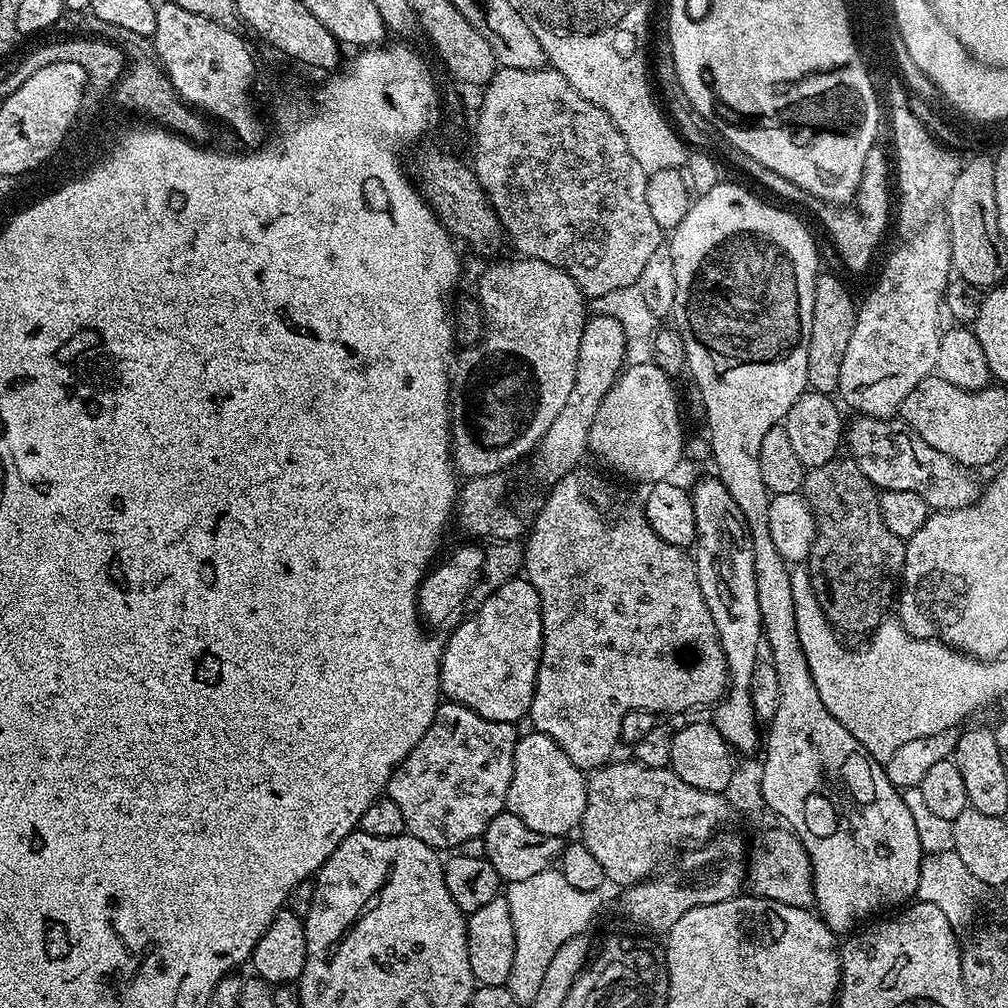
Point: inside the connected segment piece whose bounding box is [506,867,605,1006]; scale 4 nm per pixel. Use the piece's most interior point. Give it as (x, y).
(546, 911)

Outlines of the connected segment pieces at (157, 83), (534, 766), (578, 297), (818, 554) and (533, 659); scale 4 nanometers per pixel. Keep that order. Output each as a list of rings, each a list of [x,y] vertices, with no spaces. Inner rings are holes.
[[[91,12],[83,13],[80,20],[82,20],[83,26],[90,31],[87,33],[111,38],[114,44],[123,47],[126,59],[125,68],[112,92],[112,98],[115,98],[118,105],[134,114],[150,119],[147,121],[165,131],[175,132],[176,135],[191,140],[192,143],[204,144],[209,141],[207,140],[210,136],[207,124],[209,121],[201,113],[185,104],[174,92],[168,76],[155,60],[155,45],[152,43],[151,37],[131,33],[122,26],[110,26],[108,22]],[[144,44],[152,45],[144,48]]]
[[[528,730],[528,733],[521,735],[516,742],[514,750],[514,774],[510,778],[510,790],[508,791],[507,811],[512,812],[530,830],[538,830],[538,834],[547,836],[567,837],[567,832],[575,833],[580,826],[580,819],[586,810],[586,790],[588,781],[585,773],[566,758],[566,754],[546,734],[535,730]]]
[[[515,258],[515,259],[516,259],[516,260],[500,260],[500,259],[497,259],[497,260],[496,260],[496,261],[495,261],[495,262],[492,262],[492,263],[496,263],[496,262],[497,262],[497,264],[492,264],[492,265],[490,265],[490,266],[489,266],[489,268],[488,268],[488,269],[486,269],[486,270],[485,270],[485,272],[484,272],[484,273],[482,273],[482,274],[481,274],[481,276],[480,276],[480,281],[478,281],[478,282],[477,282],[477,284],[476,284],[476,296],[477,296],[477,297],[476,297],[476,296],[475,296],[475,299],[476,299],[476,300],[477,300],[477,301],[478,301],[478,303],[479,303],[479,305],[480,305],[480,310],[481,310],[481,312],[482,312],[482,314],[483,314],[483,315],[484,315],[484,318],[483,318],[483,320],[484,320],[484,335],[483,335],[483,336],[481,336],[481,338],[480,338],[480,341],[479,341],[479,342],[478,342],[478,343],[476,343],[476,344],[473,344],[473,345],[471,345],[471,346],[464,346],[464,347],[461,347],[461,348],[460,348],[460,349],[459,349],[459,351],[457,351],[457,352],[456,352],[456,353],[455,353],[455,356],[454,356],[454,359],[453,359],[453,360],[452,360],[452,361],[451,361],[451,364],[450,364],[450,379],[449,379],[449,382],[448,382],[448,418],[449,418],[449,421],[450,421],[450,447],[451,447],[451,450],[452,450],[452,462],[453,462],[453,465],[454,465],[454,467],[455,467],[455,469],[456,469],[456,471],[457,471],[457,473],[459,473],[459,475],[460,475],[460,476],[461,476],[461,477],[464,477],[464,478],[471,478],[471,477],[474,477],[474,476],[485,476],[485,475],[486,475],[486,474],[494,474],[494,473],[495,473],[495,472],[504,472],[504,471],[505,471],[505,470],[508,470],[508,467],[510,467],[510,466],[511,466],[511,464],[512,464],[512,463],[514,463],[514,462],[515,462],[515,460],[520,460],[520,459],[522,459],[522,458],[523,458],[523,456],[524,456],[524,455],[526,455],[526,454],[527,454],[527,452],[528,452],[528,455],[529,455],[529,453],[531,453],[531,452],[532,452],[532,451],[533,451],[533,449],[535,449],[535,447],[536,447],[536,445],[537,445],[537,444],[539,444],[539,443],[540,443],[540,439],[541,439],[541,438],[542,438],[542,437],[543,437],[543,436],[544,436],[544,435],[545,435],[545,434],[546,434],[546,430],[550,430],[550,422],[554,422],[554,417],[555,417],[555,416],[556,416],[556,415],[557,415],[557,414],[558,414],[558,413],[560,413],[560,412],[561,412],[561,410],[562,410],[562,406],[563,406],[563,404],[564,404],[564,403],[566,403],[566,398],[567,398],[567,396],[568,396],[568,395],[569,395],[569,394],[570,394],[570,390],[571,390],[571,388],[572,388],[572,387],[573,387],[573,386],[574,386],[574,374],[575,374],[575,373],[576,373],[576,371],[577,371],[577,370],[578,370],[578,342],[582,342],[582,330],[583,330],[583,329],[584,329],[584,322],[585,322],[585,319],[586,319],[586,297],[585,297],[585,295],[584,295],[584,293],[583,293],[583,292],[581,292],[581,291],[580,291],[580,288],[579,288],[579,287],[578,287],[578,285],[576,285],[576,283],[575,283],[575,282],[574,282],[574,278],[570,278],[570,274],[566,274],[566,273],[565,273],[565,272],[563,272],[563,271],[562,271],[562,270],[558,270],[558,266],[550,266],[550,262],[542,262],[542,261],[541,261],[541,260],[529,260],[529,259],[527,259],[527,258]]]
[[[837,458],[817,468],[807,469],[802,495],[816,519],[816,537],[806,561],[816,601],[837,633],[845,637],[867,637],[876,631],[879,624],[884,623],[889,615],[888,607],[891,604],[893,607],[894,593],[904,571],[905,541],[890,534],[884,515],[880,513],[880,492],[851,458]]]
[[[513,578],[504,584],[497,584],[492,588],[493,592],[481,602],[476,608],[473,616],[468,616],[456,629],[452,632],[449,640],[445,639],[442,644],[440,654],[440,690],[441,693],[451,703],[461,704],[470,710],[474,710],[474,714],[482,714],[482,718],[490,718],[494,722],[506,722],[507,724],[516,724],[523,721],[527,717],[530,710],[530,702],[534,698],[534,686],[536,685],[536,675],[538,674],[538,662],[540,661],[540,651],[542,650],[542,618],[540,617],[540,603],[538,602],[538,594],[534,590],[534,586],[527,578]]]

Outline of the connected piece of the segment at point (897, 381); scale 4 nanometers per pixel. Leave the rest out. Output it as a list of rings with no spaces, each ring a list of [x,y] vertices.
[[[928,226],[905,239],[905,244],[898,245],[889,254],[876,285],[868,292],[868,297],[859,301],[854,334],[850,334],[846,354],[842,358],[842,370],[838,374],[839,399],[845,405],[848,403],[853,408],[853,413],[861,416],[895,417],[906,394],[910,394],[910,390],[914,390],[918,382],[936,371],[942,335],[938,322],[938,306],[944,303],[944,291],[953,270],[948,233],[943,227],[934,227]]]

